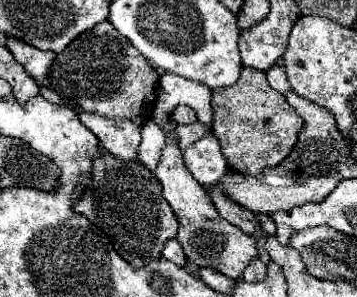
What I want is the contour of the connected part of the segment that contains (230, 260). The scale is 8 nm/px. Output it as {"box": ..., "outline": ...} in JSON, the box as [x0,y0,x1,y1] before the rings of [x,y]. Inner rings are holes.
{"box":[154,118,258,280],"outline":[[[168,118],[166,124],[162,126],[162,130],[166,134],[166,144],[162,148],[162,156],[160,156],[154,176],[160,180],[160,184],[164,188],[164,198],[168,200],[168,204],[172,206],[172,210],[178,218],[180,228],[178,228],[176,240],[182,244],[188,260],[194,262],[196,266],[200,266],[200,268],[210,266],[232,280],[240,280],[244,268],[248,266],[248,260],[258,256],[256,238],[246,236],[240,228],[222,220],[216,206],[212,204],[206,188],[202,184],[198,184],[198,180],[194,180],[194,176],[190,176],[188,168],[184,166],[184,156],[182,156],[182,150],[178,148],[178,136],[176,136],[174,128],[176,128],[176,124],[172,118]]]}

